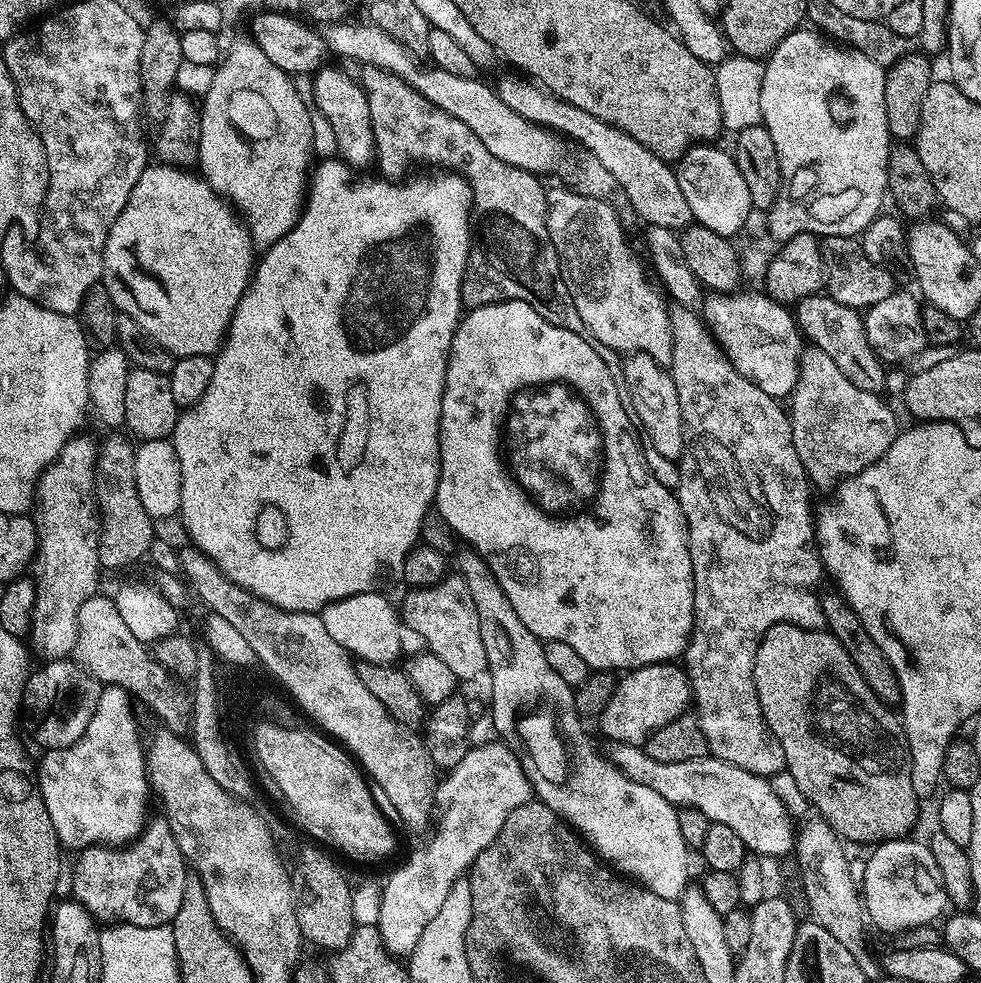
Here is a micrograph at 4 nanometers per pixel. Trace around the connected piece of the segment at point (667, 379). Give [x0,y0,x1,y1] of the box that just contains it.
[623,354,684,461]

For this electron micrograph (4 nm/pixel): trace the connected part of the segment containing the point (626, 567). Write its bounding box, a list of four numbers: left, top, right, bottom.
[434,300,694,670]

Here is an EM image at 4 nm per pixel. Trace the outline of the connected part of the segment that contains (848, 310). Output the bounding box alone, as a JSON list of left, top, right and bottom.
[794,294,885,394]

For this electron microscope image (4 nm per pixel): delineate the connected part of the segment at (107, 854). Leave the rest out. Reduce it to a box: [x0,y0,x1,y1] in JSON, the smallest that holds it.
[71,819,190,928]

